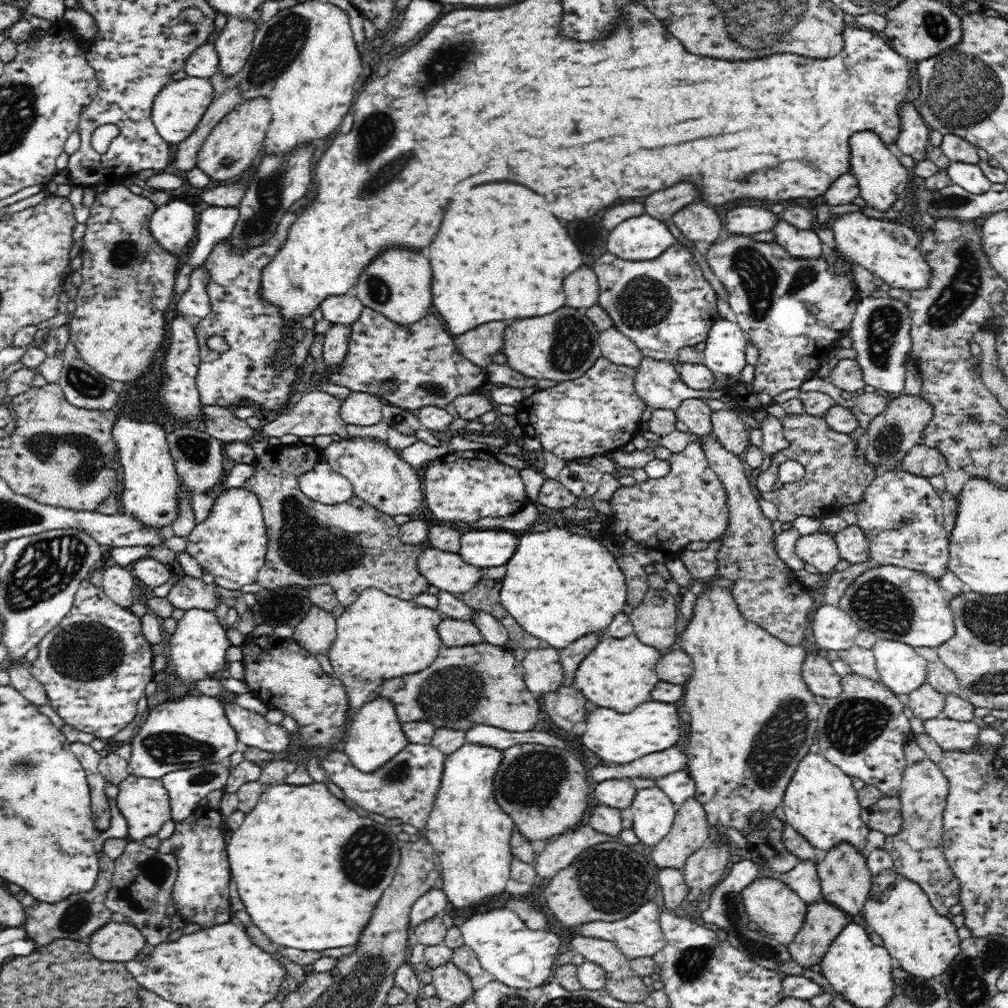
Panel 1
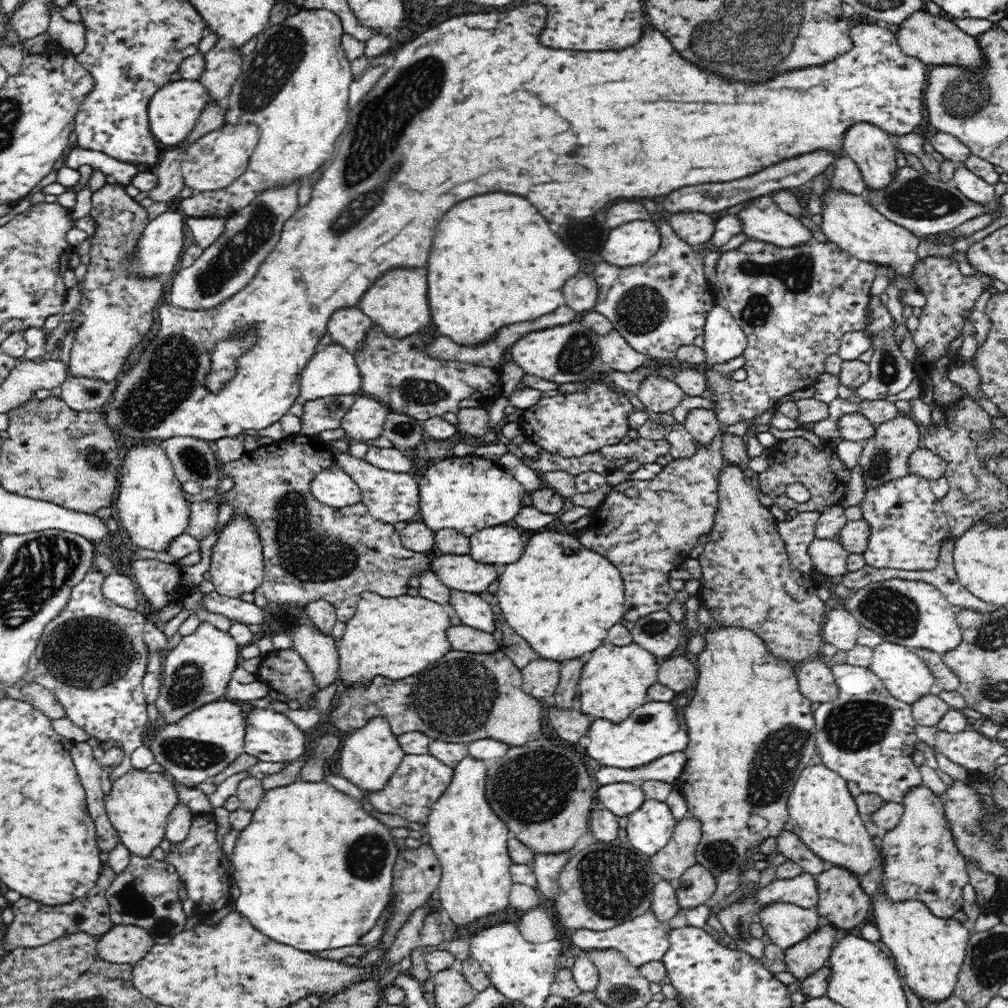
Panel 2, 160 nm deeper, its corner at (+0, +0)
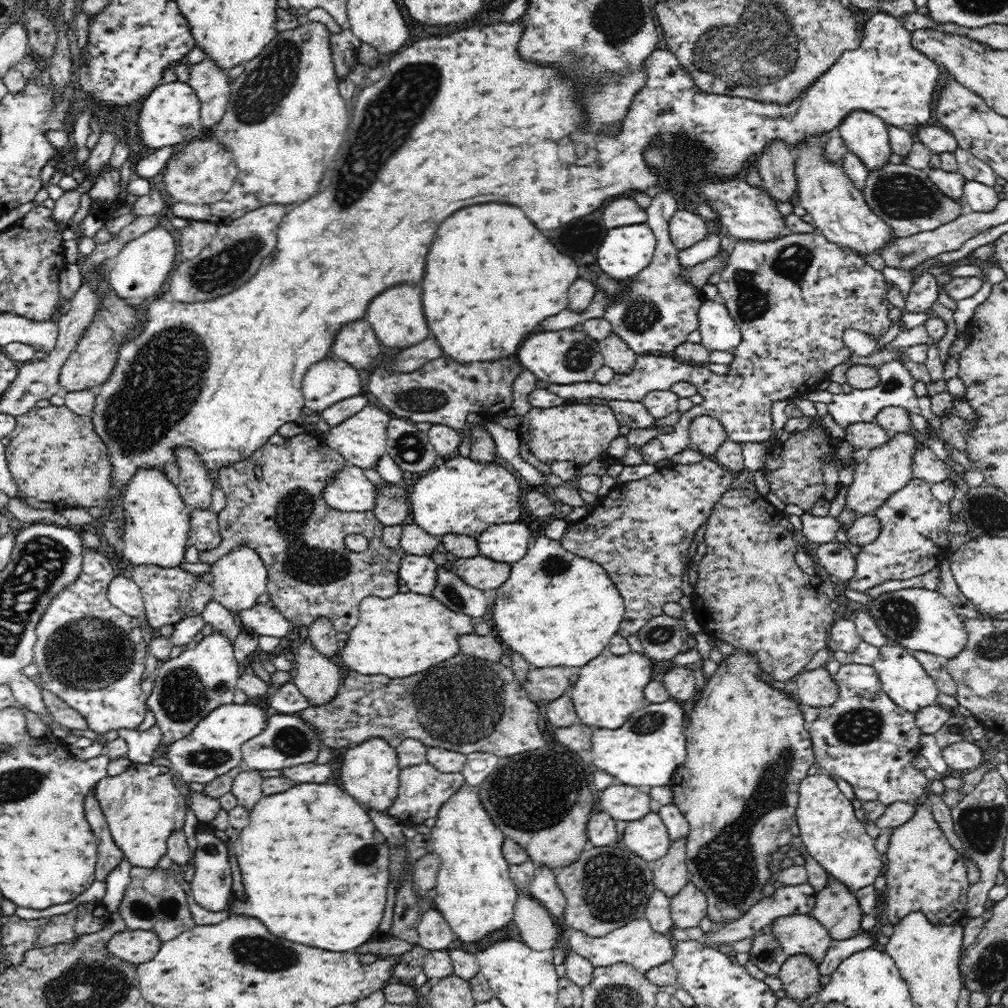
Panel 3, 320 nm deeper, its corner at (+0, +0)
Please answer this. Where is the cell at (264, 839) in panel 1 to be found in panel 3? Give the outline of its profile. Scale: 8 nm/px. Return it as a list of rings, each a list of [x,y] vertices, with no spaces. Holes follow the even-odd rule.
[[[299,783],[288,789],[288,792],[280,792],[270,796],[263,797],[255,804],[256,808],[250,811],[250,824],[240,830],[240,838],[234,842],[234,852],[238,854],[240,866],[242,866],[242,880],[244,880],[244,888],[246,888],[246,902],[236,900],[232,902],[231,912],[240,912],[246,916],[256,916],[260,918],[268,930],[276,936],[282,936],[290,942],[296,944],[306,944],[306,946],[316,946],[324,950],[332,950],[334,952],[349,951],[354,952],[364,942],[368,942],[373,938],[382,917],[384,916],[384,906],[386,906],[386,890],[388,890],[388,842],[386,838],[376,830],[376,826],[372,824],[370,816],[366,814],[366,810],[356,802],[348,793],[344,794],[340,787],[334,784],[316,784],[316,783]]]

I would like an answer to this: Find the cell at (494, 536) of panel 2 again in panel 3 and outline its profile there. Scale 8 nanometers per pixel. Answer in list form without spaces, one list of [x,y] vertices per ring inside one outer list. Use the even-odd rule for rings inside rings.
[[[517,522],[496,524],[478,536],[480,555],[510,565],[526,556],[530,528]]]

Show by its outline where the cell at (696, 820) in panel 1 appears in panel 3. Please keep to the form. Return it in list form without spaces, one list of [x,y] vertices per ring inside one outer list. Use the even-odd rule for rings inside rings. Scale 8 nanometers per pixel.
[[[686,837],[671,843],[669,851],[658,860],[650,863],[654,888],[668,898],[676,896],[689,883],[686,869]]]

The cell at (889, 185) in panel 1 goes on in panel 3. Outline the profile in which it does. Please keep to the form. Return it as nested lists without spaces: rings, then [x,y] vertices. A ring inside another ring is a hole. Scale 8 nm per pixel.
[[[852,110],[844,116],[838,130],[848,150],[857,154],[869,170],[874,170],[888,164],[892,154],[887,126],[884,120],[867,110]]]

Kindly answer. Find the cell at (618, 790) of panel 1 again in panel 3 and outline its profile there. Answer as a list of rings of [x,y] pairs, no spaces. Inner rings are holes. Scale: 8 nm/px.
[[[619,783],[602,791],[599,810],[609,814],[615,821],[637,821],[652,812],[650,800],[646,789]]]

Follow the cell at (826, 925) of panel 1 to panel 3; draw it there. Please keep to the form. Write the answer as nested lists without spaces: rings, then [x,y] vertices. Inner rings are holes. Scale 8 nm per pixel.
[[[794,955],[783,964],[777,977],[782,981],[782,990],[786,992],[786,998],[794,1000],[799,1004],[804,1004],[806,999],[819,993],[820,976],[819,968],[814,962],[811,962],[808,956]]]

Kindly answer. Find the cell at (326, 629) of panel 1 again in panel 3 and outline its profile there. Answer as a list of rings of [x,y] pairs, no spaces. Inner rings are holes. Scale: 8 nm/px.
[[[305,640],[295,655],[296,676],[292,682],[298,691],[308,699],[312,707],[333,702],[342,684],[340,668],[330,657],[321,655]]]

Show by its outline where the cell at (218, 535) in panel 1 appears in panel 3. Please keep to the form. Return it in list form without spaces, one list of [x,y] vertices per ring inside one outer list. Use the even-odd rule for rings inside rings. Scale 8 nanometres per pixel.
[[[242,547],[230,552],[230,554],[226,554],[226,556],[220,558],[212,565],[211,573],[215,578],[210,584],[214,591],[213,600],[219,602],[226,610],[230,611],[236,625],[240,627],[240,633],[251,633],[251,629],[248,629],[240,621],[240,614],[254,608],[256,605],[260,605],[258,598],[260,598],[261,594],[267,592],[267,572],[268,569],[260,559],[260,556],[256,555],[254,550]]]

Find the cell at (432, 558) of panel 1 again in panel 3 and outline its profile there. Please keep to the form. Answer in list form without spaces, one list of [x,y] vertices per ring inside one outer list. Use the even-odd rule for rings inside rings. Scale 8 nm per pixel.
[[[481,555],[468,559],[452,558],[449,565],[466,584],[483,591],[500,588],[511,573],[510,564]]]

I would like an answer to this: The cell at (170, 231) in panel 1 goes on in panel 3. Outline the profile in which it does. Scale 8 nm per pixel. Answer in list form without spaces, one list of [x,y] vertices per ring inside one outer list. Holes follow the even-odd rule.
[[[161,224],[140,237],[126,243],[110,268],[110,285],[116,296],[131,302],[144,302],[164,295],[166,280],[174,266],[176,240]]]

